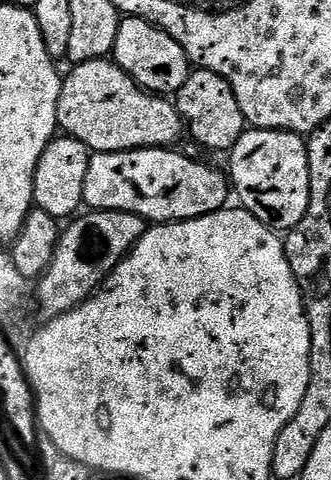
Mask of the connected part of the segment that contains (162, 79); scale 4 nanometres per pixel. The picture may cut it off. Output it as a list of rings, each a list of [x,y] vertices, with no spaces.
[[[125,16],[119,26],[119,34],[115,38],[112,59],[140,88],[154,94],[175,94],[187,82],[191,65],[189,55],[161,28],[138,16]]]

